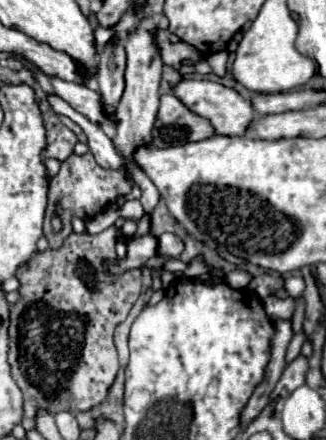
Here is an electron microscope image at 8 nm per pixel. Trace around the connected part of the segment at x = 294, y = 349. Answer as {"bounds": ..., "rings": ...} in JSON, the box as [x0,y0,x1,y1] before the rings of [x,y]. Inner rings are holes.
{"bounds":[285,333,305,363],"rings":[[[297,333],[297,335],[291,339],[291,343],[289,343],[289,347],[287,347],[287,357],[285,357],[287,363],[291,363],[291,361],[299,355],[303,341],[305,341],[305,333]]]}

